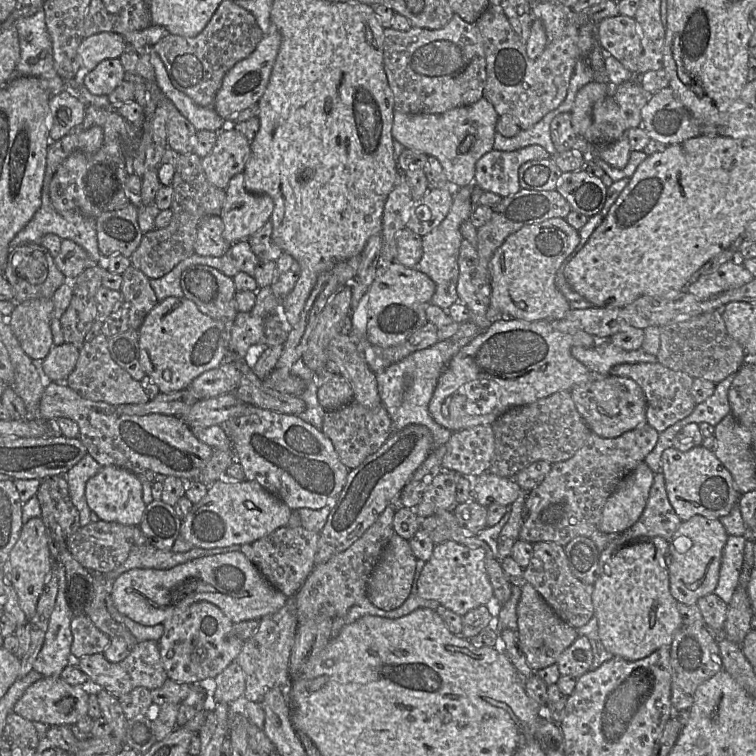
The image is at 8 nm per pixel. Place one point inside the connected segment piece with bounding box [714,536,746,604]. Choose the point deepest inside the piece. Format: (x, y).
(732, 557)

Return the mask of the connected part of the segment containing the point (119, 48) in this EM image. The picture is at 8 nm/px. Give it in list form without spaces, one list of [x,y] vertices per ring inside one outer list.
[[[101,32],[85,38],[78,48],[81,72],[92,71],[103,60],[120,59],[126,46],[123,35],[115,32]]]

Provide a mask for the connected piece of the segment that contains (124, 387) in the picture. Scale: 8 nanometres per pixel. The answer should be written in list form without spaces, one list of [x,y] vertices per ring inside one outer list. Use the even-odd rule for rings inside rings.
[[[100,333],[84,343],[79,350],[76,366],[66,380],[67,386],[81,397],[105,402],[113,406],[122,404],[145,404],[150,399],[139,381],[134,380],[124,369],[113,361],[108,349],[108,339]]]

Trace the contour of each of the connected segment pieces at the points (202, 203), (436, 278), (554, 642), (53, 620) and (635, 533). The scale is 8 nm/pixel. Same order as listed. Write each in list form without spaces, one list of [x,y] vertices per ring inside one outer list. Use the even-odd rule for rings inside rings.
[[[187,153],[179,157],[171,184],[173,188],[172,219],[167,227],[145,233],[138,248],[129,258],[131,265],[149,279],[163,277],[181,261],[194,254],[199,223],[208,216],[220,216],[226,192],[207,180],[201,160],[202,158],[195,153]]]
[[[472,186],[452,187],[452,191],[454,199],[448,215],[437,228],[422,236],[423,255],[415,268],[433,280],[436,289],[431,303],[444,311],[447,311],[453,303],[459,300],[457,295],[458,256],[463,239],[460,228],[470,218],[475,207],[471,201]]]
[[[530,583],[521,586],[517,605],[517,632],[521,648],[533,671],[557,663],[561,654],[578,638],[577,629],[560,619]]]
[[[56,564],[55,568],[58,575],[56,602],[50,616],[43,647],[33,664],[33,669],[43,677],[60,677],[66,666],[79,661],[71,654],[73,614],[66,601],[65,570],[64,567]]]
[[[655,473],[642,515],[625,532],[611,536],[610,542],[629,542],[639,537],[662,537],[670,541],[681,522],[668,500],[664,475]]]

